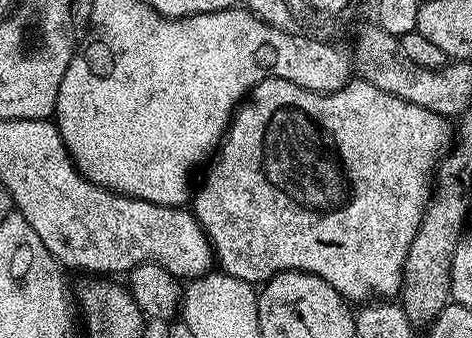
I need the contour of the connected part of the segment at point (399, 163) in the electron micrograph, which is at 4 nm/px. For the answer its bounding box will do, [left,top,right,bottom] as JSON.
[192,76,452,302]

